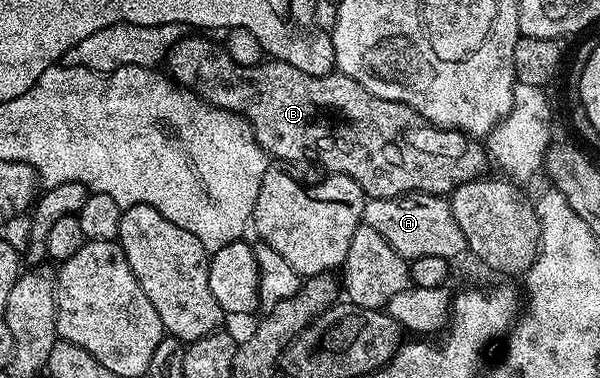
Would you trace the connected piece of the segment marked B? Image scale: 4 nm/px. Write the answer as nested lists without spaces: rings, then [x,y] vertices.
[[[185,36],[170,48],[166,59],[166,70],[172,81],[177,86],[182,86],[186,90],[195,92],[202,101],[208,103],[210,106],[217,106],[220,110],[233,110],[235,114],[241,114],[243,118],[247,118],[249,124],[252,125],[256,143],[264,149],[265,154],[271,156],[273,159],[281,158],[281,160],[276,159],[281,163],[304,162],[309,158],[310,161],[317,162],[320,166],[325,166],[325,171],[328,174],[345,174],[346,176],[350,176],[350,180],[354,180],[364,189],[365,195],[368,198],[396,198],[399,194],[415,193],[448,196],[462,184],[473,182],[474,179],[481,177],[487,171],[484,169],[487,168],[488,162],[490,163],[490,155],[477,139],[464,134],[461,130],[446,130],[442,126],[434,126],[430,122],[425,122],[423,116],[418,112],[414,112],[414,108],[410,108],[401,102],[382,100],[370,92],[366,92],[366,88],[362,88],[354,80],[350,80],[350,76],[339,72],[323,74],[322,76],[310,76],[306,72],[298,72],[298,68],[294,68],[290,64],[275,60],[265,60],[259,62],[257,66],[243,66],[230,57],[228,51],[224,49],[219,41],[211,42],[208,39],[211,37],[208,36],[196,37],[200,38]]]

